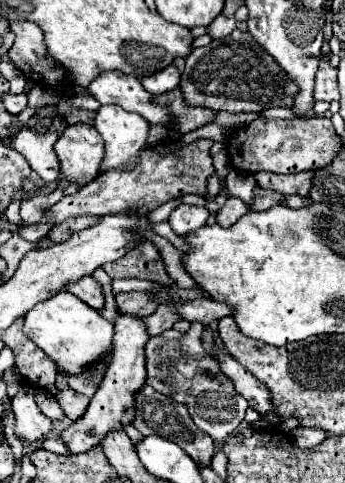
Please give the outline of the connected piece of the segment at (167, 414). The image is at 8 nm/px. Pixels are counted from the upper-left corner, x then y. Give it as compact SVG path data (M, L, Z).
M143 385L135 393L133 425L141 431L141 435L159 435L159 437L165 437L169 441L175 441L197 463L203 463L203 465L211 463L211 457L213 457L213 451L215 451L213 449L213 439L193 425L193 419L191 419L191 415L189 415L185 405L175 403L171 397L161 395L159 391L155 391L149 385Z

